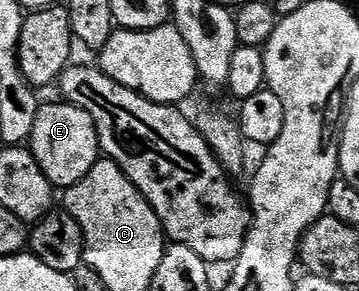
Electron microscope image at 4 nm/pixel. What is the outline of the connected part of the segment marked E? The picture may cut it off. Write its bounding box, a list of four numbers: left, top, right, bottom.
[28,102,99,189]

